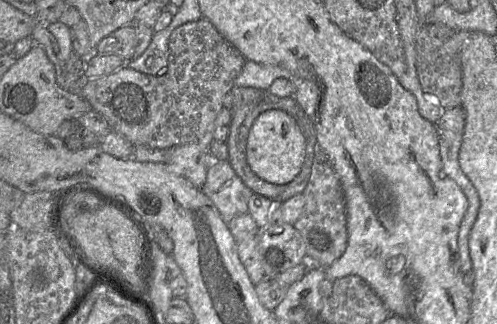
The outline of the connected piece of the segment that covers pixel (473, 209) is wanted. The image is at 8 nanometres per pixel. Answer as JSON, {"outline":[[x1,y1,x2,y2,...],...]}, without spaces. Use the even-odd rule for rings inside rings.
{"outline":[[461,106,453,107,445,109,442,113,440,119,435,123,436,130,438,134,438,141,440,146,440,155,442,160,442,167,445,174,453,179,464,192,468,199,468,208,467,211,461,221,461,225,458,232,458,252,459,252,459,263,460,270,462,274,465,274,468,271,474,270,473,264,471,261,470,253,469,253,469,235,471,229,476,221,479,208,480,208,480,199,478,192,470,179,465,175,462,171,459,164,459,151,462,145,462,139,464,134,465,127,465,111]]}

